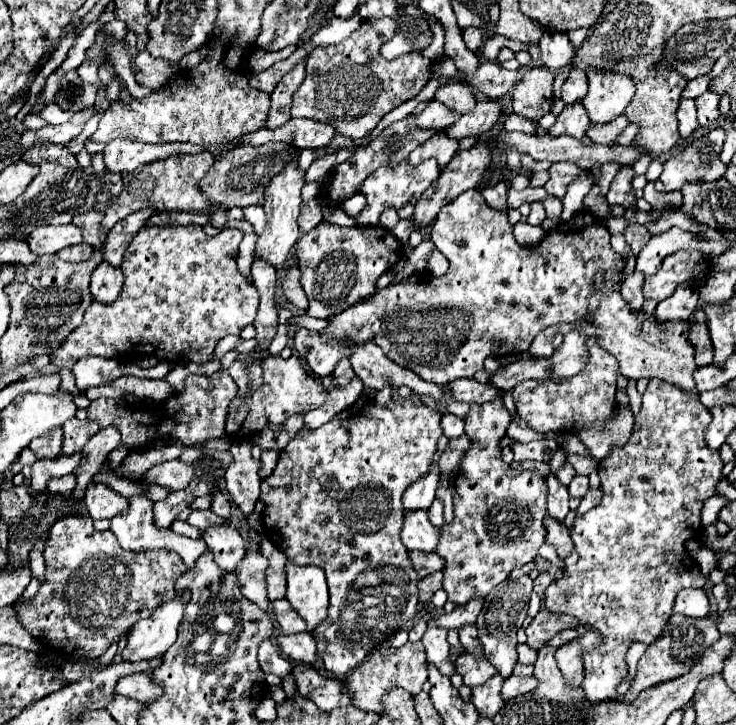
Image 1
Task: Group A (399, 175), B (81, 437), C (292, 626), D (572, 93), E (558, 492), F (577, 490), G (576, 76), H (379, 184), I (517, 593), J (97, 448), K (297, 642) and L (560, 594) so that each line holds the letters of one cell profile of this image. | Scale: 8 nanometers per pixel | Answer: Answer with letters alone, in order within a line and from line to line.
A H
B
C
D G
E
F
I
J
K
L

